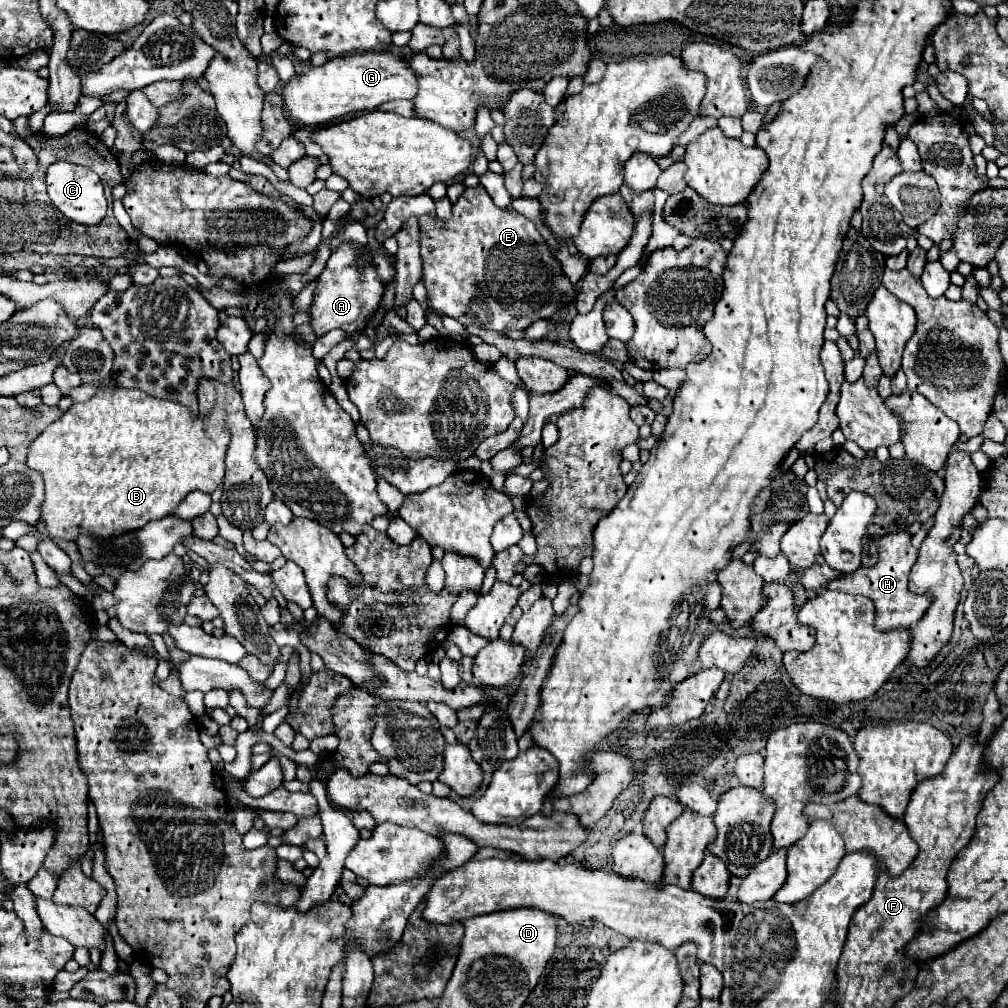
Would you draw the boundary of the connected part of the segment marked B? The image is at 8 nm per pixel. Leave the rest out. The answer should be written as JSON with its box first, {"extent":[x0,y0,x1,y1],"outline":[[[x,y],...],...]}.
{"extent":[26,387,230,541],"outline":[[[116,387],[114,395],[94,395],[86,403],[74,403],[58,421],[42,431],[28,451],[26,465],[40,471],[46,485],[42,521],[50,537],[76,541],[80,533],[114,537],[136,531],[152,519],[162,519],[194,489],[212,493],[224,481],[224,457],[230,443],[226,411],[214,405],[204,417],[190,413],[178,401],[158,399],[140,389]]]}

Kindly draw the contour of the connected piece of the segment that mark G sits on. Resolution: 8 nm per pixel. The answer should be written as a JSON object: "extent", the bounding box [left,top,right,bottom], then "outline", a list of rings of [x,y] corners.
{"extent":[280,53,416,127],"outline":[[[390,53],[344,55],[326,61],[320,67],[310,67],[306,73],[292,77],[280,91],[282,111],[288,119],[320,127],[350,113],[374,111],[378,105],[392,99],[412,99],[416,95],[416,75],[402,57]]]}

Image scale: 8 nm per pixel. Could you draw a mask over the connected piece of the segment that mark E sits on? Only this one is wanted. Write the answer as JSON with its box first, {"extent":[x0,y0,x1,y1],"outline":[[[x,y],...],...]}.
{"extent":[420,185,572,331],"outline":[[[482,185],[474,187],[474,189],[466,189],[458,203],[454,203],[452,207],[452,217],[442,221],[438,217],[420,217],[420,255],[422,255],[422,261],[424,261],[424,275],[422,275],[422,283],[428,291],[428,303],[432,309],[448,315],[448,317],[454,317],[456,321],[460,321],[462,325],[476,325],[476,327],[482,327],[482,329],[494,329],[494,331],[512,331],[512,329],[518,329],[518,331],[524,331],[526,327],[530,327],[534,321],[538,319],[550,319],[554,317],[566,303],[568,295],[572,293],[572,283],[568,281],[568,277],[562,273],[562,263],[552,255],[550,247],[546,245],[544,237],[538,233],[536,225],[526,219],[524,215],[520,215],[518,211],[514,211],[512,207],[508,209],[498,209],[490,195],[486,193],[486,189]]]}

